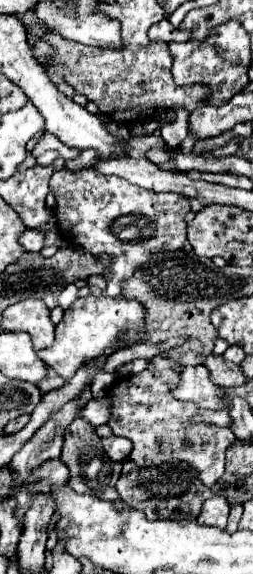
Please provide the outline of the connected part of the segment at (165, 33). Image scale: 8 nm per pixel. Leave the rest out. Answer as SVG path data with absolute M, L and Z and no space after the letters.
M166 17L160 23L154 23L148 35L152 41L190 41L192 39L192 31L174 29Z

